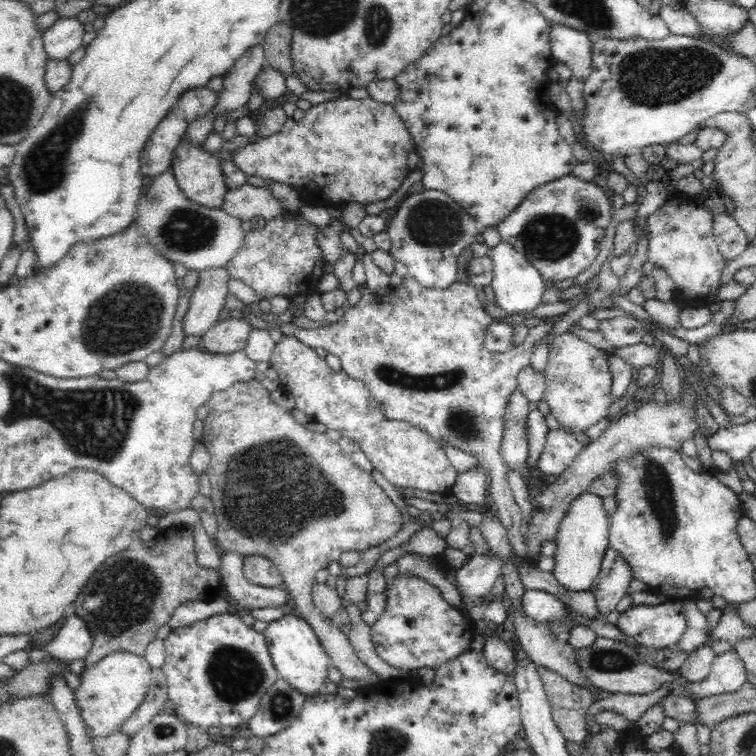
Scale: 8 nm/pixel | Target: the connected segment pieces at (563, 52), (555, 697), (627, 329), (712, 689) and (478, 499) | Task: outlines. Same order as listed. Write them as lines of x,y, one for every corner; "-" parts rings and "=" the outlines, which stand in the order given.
554,26
552,34
550,34
550,46
552,46
552,56
554,56
554,62
564,62
570,70
572,70
572,76
580,82
588,80
594,72
594,40
584,34
584,32
578,32
578,30
572,30
568,26
=
538,666
538,674
546,688
554,720
566,742
582,744
588,736
584,716
588,714
588,706
594,702
594,696
588,690
566,682
558,672
552,672
548,668
=
614,318
614,320
604,320
598,326
598,332
612,342
614,348
626,348
626,346
636,346
642,342
644,334
648,334
648,330
644,328
644,324
640,320
632,320
632,318
=
738,654
732,656
718,656
712,664
712,672
706,680
694,682
686,686
684,690
690,690
692,698
710,698
720,694
732,694
742,688
742,684
748,682
746,664
=
482,468
476,472
466,472
460,474
456,480
456,486
452,488
450,494
454,494
458,498
460,504
476,504
476,506
484,506
486,502
486,490
488,490
488,480
486,480
486,472
482,472

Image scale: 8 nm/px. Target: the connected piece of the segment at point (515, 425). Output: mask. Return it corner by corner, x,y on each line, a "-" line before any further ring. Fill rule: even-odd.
516,390
510,396
508,410
506,410
506,434
500,446
500,454
506,460
506,466
510,470
520,472
524,478
530,478
530,468
524,464
528,456
528,440
526,440
526,420
530,414
528,398
522,396
520,390

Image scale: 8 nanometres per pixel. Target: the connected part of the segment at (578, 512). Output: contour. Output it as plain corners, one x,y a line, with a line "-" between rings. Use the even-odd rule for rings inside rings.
592,492
580,494
566,510
558,526
558,532
554,536
554,544
556,544
556,552
554,552
552,576
556,578
556,582
570,594
590,592
592,584
600,576
606,550
612,548
610,516
604,508
604,498
598,498
598,494

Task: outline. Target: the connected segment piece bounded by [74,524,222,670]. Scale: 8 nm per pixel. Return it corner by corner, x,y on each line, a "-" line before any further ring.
180,524
160,530
154,546
134,542
122,554
106,560
82,596
74,600
76,616
88,622
94,638
92,650
86,656
86,670
114,652
130,652
144,658
150,642
160,628
170,624
178,606
196,600
214,602
216,598
222,598
222,574
220,570
198,566
194,556
194,530
190,526

